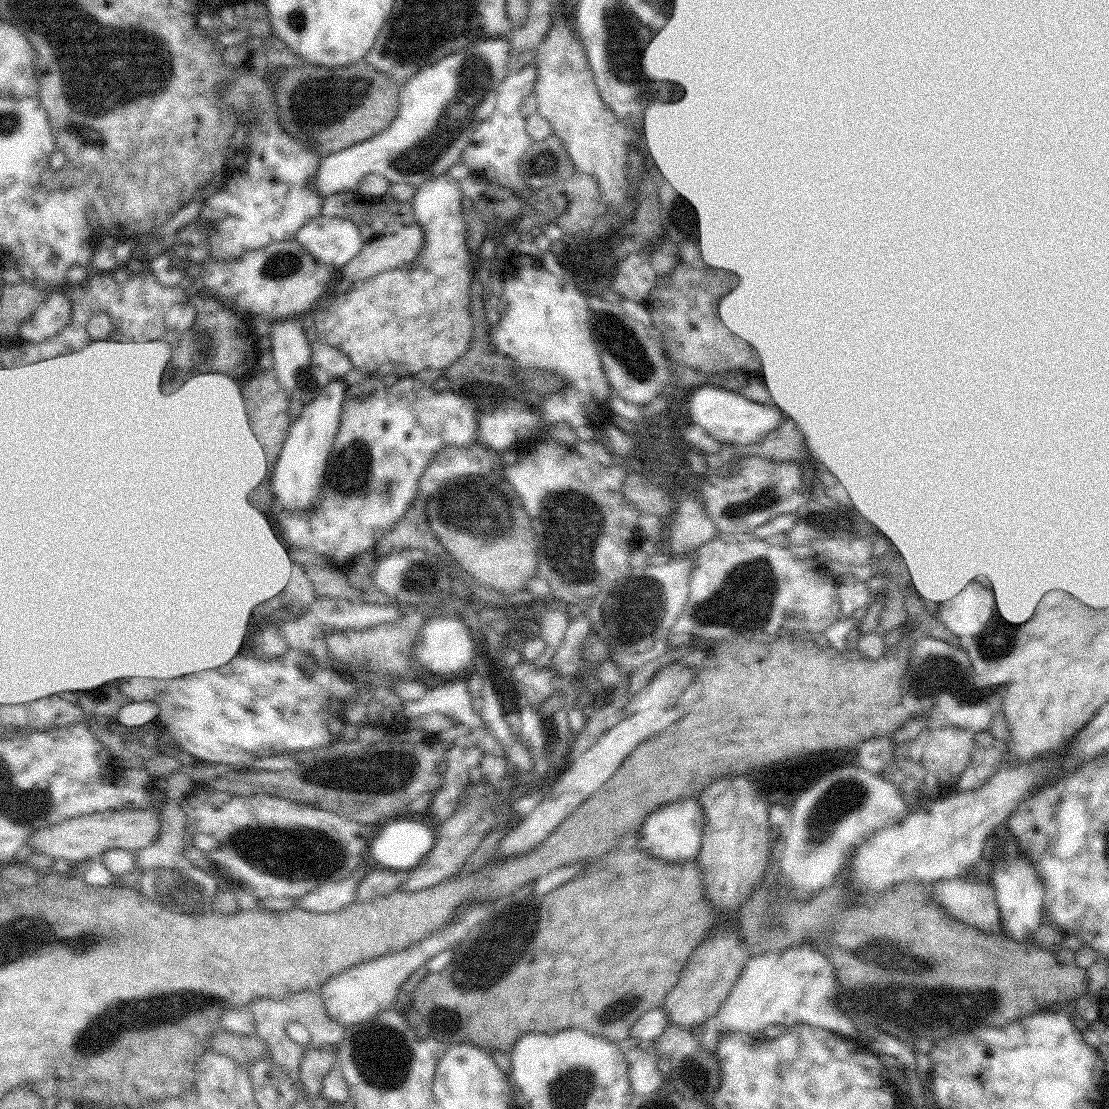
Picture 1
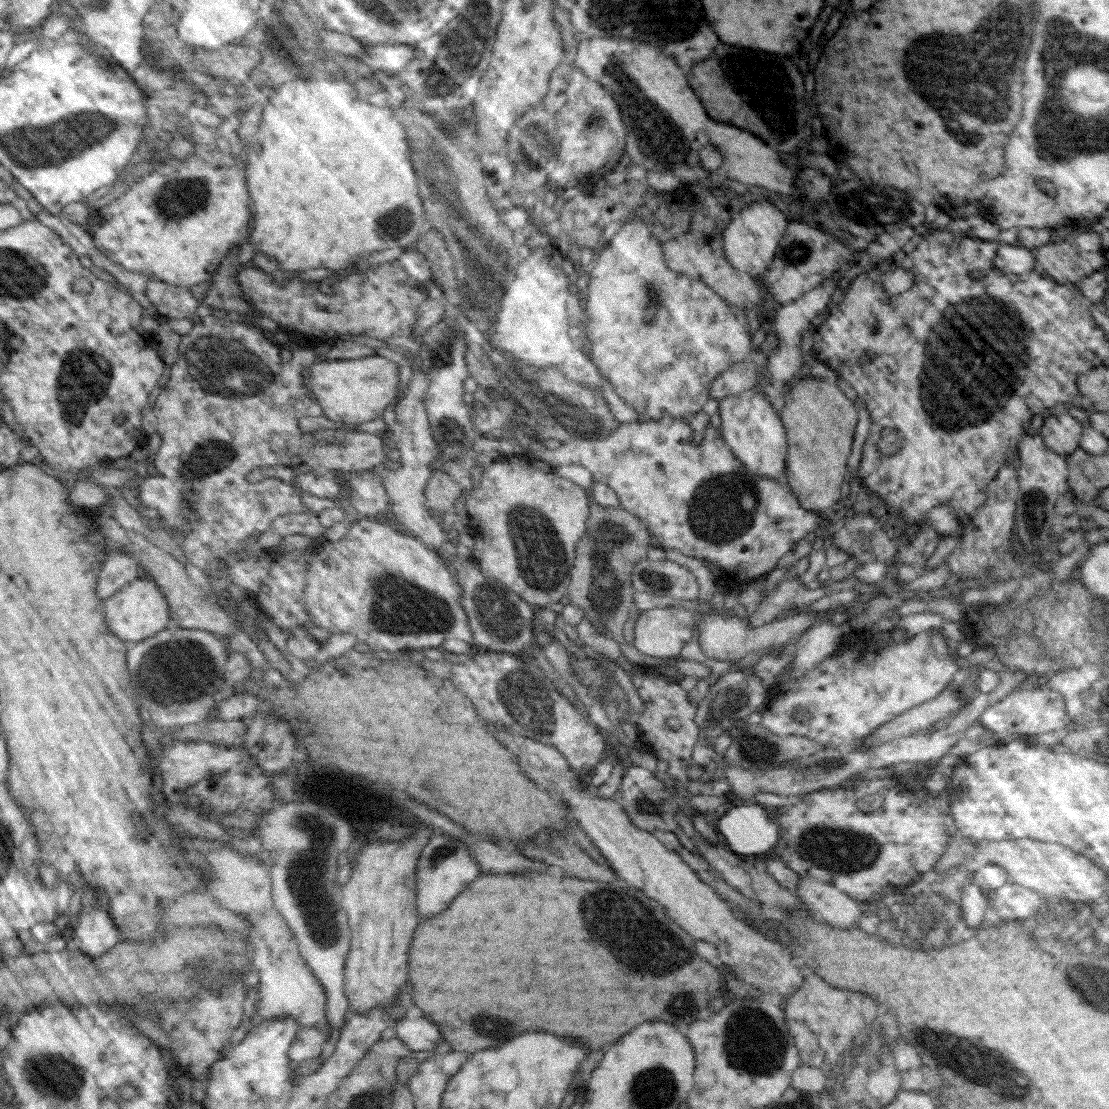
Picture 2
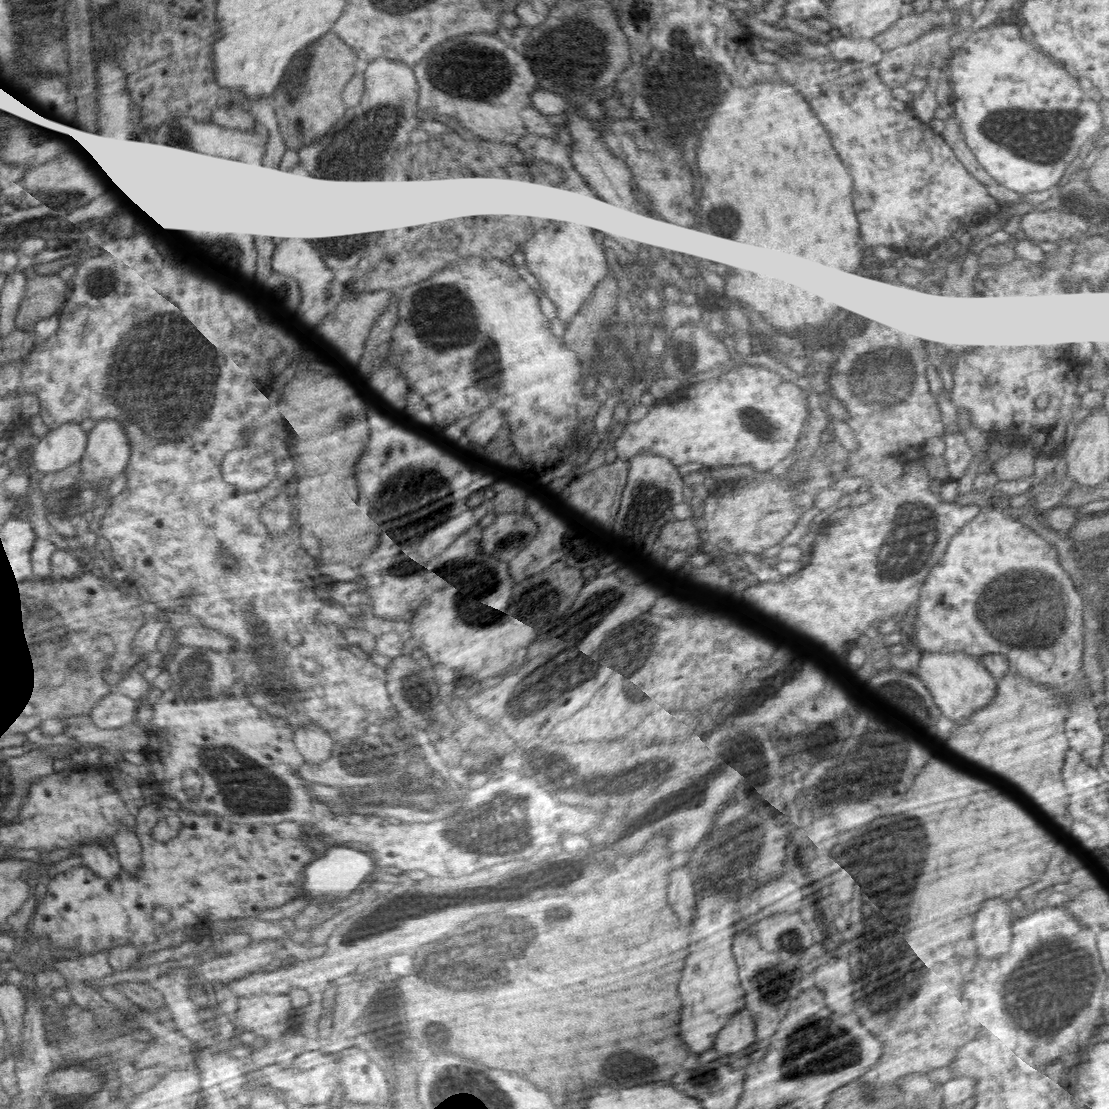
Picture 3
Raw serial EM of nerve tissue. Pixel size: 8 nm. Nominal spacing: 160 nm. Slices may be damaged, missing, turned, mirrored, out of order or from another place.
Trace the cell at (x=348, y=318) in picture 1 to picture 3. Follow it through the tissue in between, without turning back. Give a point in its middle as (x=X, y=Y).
(x=483, y=334)

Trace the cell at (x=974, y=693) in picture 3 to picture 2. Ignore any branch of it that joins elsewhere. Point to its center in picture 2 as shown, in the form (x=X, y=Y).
(x=136, y=612)

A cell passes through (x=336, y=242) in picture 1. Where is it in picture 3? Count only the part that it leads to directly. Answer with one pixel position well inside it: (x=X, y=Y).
(x=321, y=293)

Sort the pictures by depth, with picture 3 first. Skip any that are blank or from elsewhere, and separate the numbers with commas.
3, 2, 1

